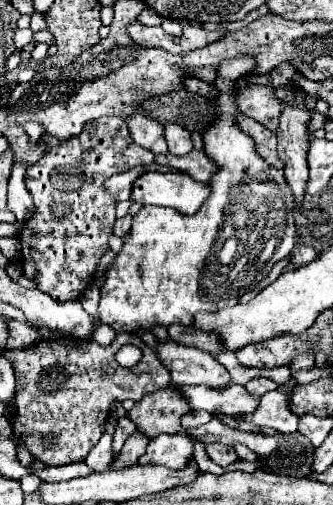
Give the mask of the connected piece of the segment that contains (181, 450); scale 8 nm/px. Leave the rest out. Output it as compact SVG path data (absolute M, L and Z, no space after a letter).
M180 431L176 435L164 433L152 439L138 463L154 463L168 469L180 469L186 467L188 459L192 459L192 441L184 431Z

